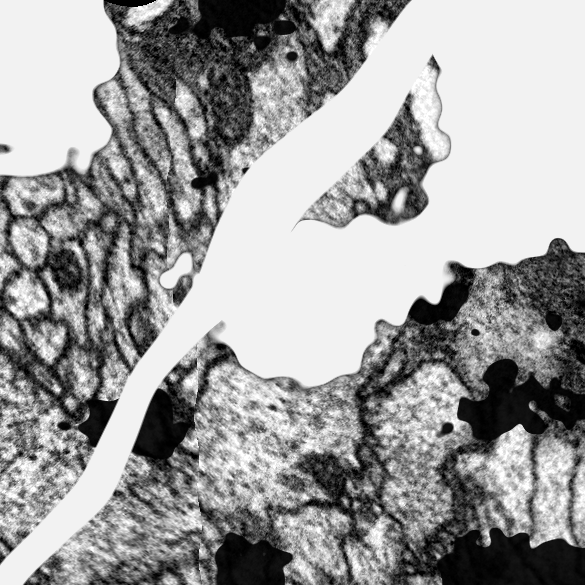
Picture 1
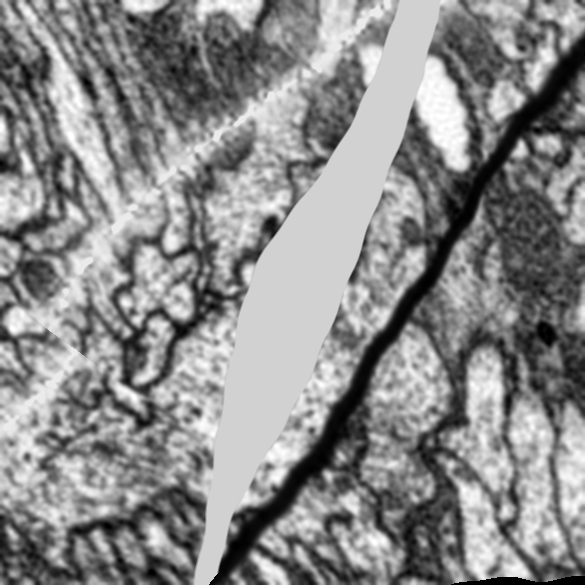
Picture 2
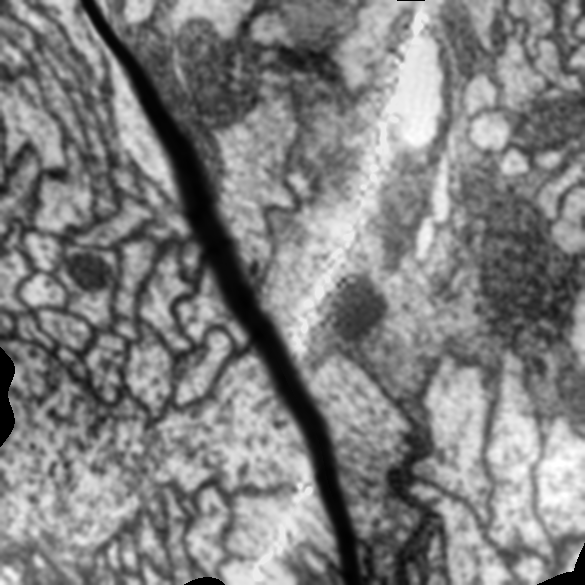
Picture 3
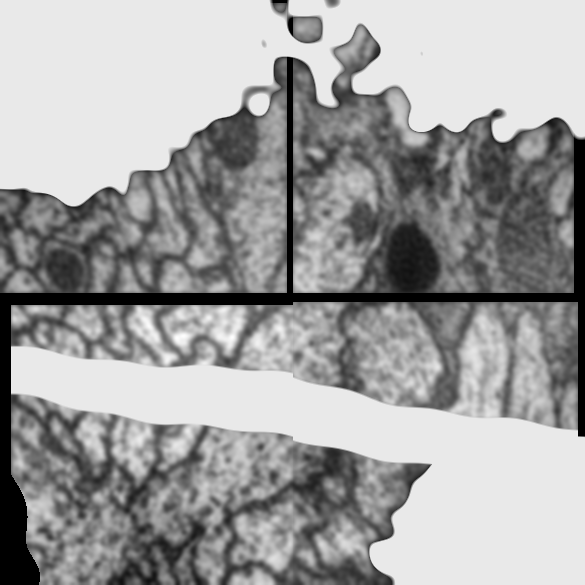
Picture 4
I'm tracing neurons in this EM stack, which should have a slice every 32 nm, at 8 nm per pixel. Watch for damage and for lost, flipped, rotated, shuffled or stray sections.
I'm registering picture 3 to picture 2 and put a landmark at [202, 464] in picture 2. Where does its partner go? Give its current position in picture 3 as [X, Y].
[194, 457]

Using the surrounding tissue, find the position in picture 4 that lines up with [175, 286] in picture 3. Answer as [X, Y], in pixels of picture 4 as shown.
[134, 287]

